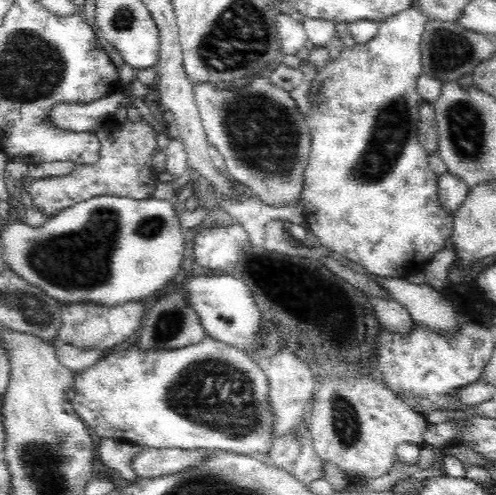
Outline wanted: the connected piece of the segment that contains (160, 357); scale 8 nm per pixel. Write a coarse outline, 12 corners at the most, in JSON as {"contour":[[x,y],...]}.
{"contour":[[205,336],[74,375],[101,438],[262,459],[263,361]]}

